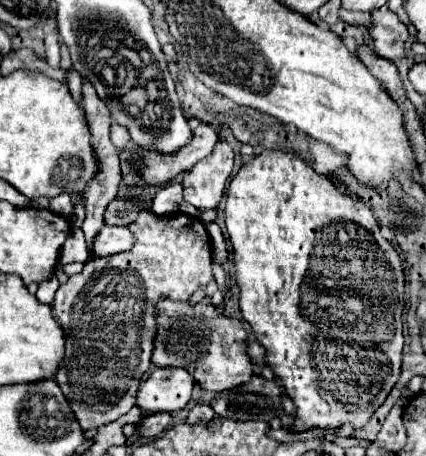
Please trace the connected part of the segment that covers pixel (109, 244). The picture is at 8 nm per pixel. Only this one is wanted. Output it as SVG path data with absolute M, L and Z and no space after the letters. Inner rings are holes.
M105 225L97 239L93 241L93 257L105 257L119 251L129 251L133 247L133 235L127 227L109 227Z

